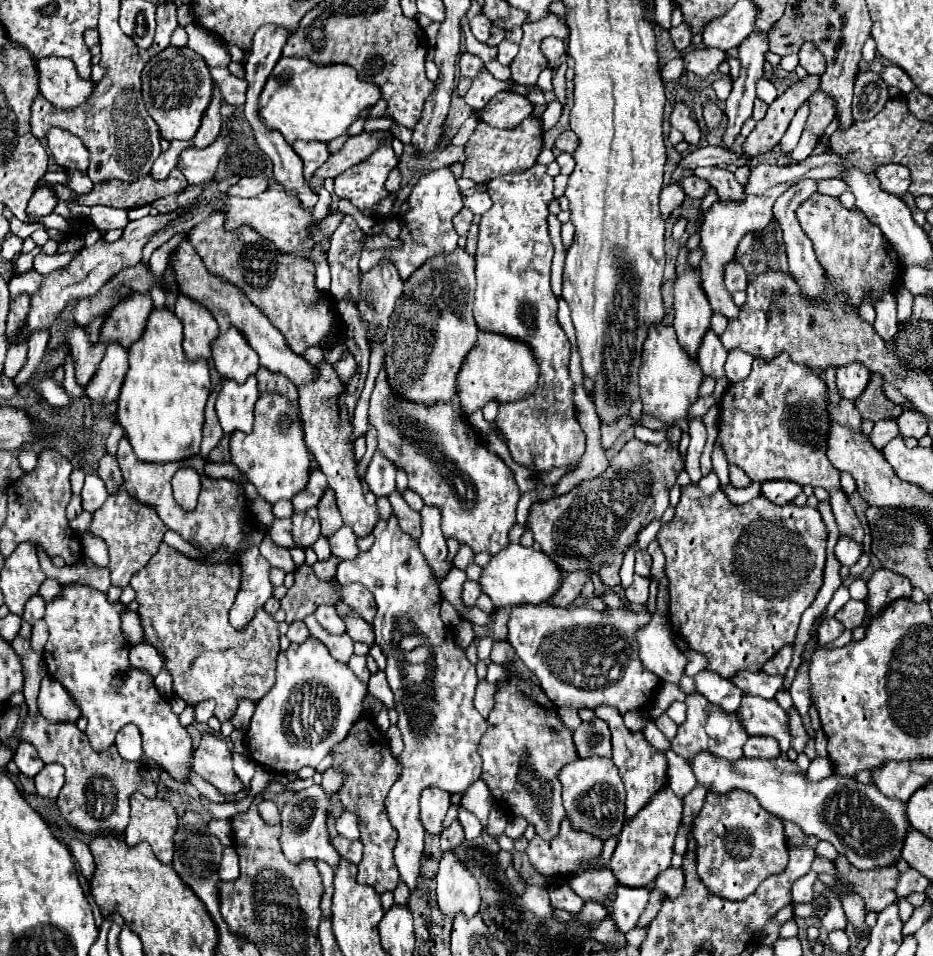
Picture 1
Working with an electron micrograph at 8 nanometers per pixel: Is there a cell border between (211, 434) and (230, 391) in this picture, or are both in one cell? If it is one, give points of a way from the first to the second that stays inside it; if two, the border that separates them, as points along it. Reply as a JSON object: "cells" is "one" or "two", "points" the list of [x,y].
{"cells":"two","points":[[220,387],[215,402],[215,412],[217,418],[219,419],[220,427],[223,429],[224,434]]}

